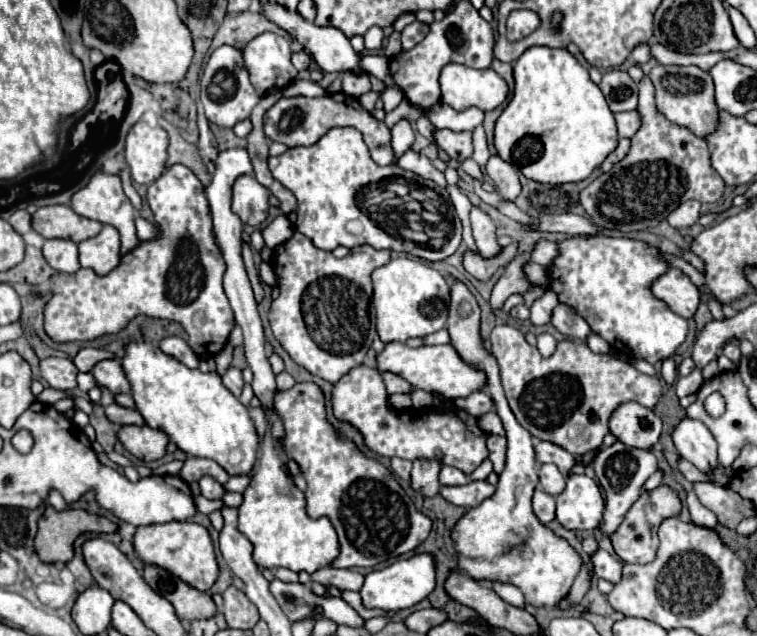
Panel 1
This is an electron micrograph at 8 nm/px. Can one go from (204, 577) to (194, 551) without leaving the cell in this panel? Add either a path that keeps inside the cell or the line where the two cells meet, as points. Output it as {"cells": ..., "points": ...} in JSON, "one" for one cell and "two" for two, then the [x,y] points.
{"cells":"one","points":[[196,566]]}

